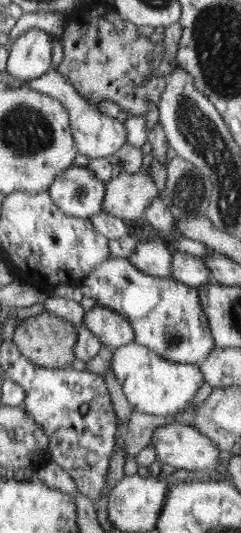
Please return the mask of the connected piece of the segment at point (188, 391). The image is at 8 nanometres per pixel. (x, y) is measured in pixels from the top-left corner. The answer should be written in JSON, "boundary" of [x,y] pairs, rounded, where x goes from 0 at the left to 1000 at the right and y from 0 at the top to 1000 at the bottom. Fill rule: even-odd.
{"boundary":[[[564,642],[469,655],[461,679],[473,704],[568,779],[734,777],[776,764],[851,719],[842,700],[817,683],[743,683],[680,674],[643,659]]]}

